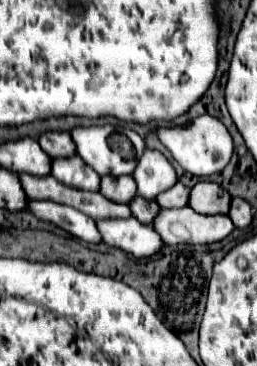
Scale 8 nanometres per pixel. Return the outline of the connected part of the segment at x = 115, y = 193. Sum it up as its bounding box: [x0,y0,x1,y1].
[101,176,137,204]

